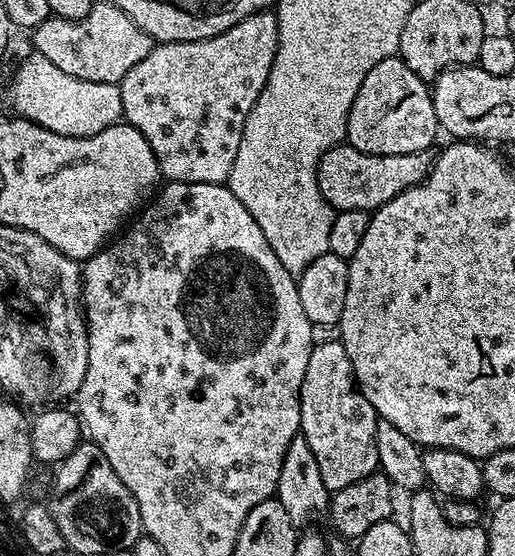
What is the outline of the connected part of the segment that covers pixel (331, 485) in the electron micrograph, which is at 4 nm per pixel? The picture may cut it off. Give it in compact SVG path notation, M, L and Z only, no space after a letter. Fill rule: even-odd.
M320 341L310 353L306 377L300 390L300 434L318 461L322 481L329 492L346 489L354 481L362 481L380 466L374 441L375 409L356 385L356 378L346 357L346 349L339 341Z

